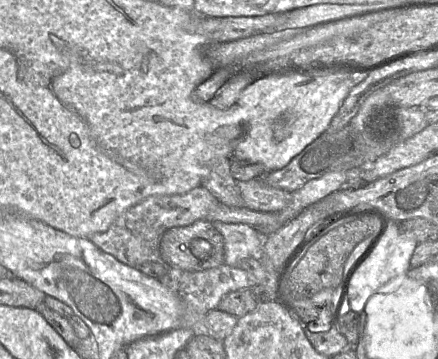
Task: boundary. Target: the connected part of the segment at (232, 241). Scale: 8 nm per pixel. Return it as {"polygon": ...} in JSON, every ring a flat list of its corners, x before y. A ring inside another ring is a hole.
{"polygon":[[212,222,222,235,225,247,224,263,229,267,237,267,245,259,259,256,265,237,254,228,237,223]]}

